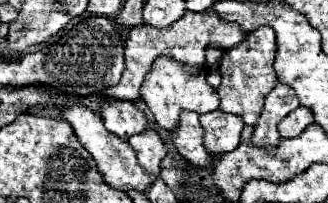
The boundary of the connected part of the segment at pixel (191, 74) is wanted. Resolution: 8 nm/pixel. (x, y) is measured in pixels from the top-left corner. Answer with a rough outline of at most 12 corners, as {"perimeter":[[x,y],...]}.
{"perimeter":[[158,57],[142,85],[170,133],[182,111],[216,111],[206,67]]}

